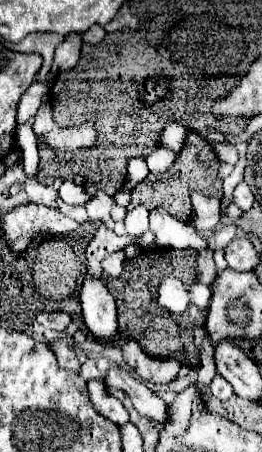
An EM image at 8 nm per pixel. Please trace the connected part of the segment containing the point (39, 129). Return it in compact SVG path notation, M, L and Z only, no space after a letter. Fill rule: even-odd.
M51 108L37 110L33 130L37 136L43 136L51 148L55 148L59 152L77 152L81 148L91 148L97 140L93 122L85 122L81 126L63 130L51 120Z

